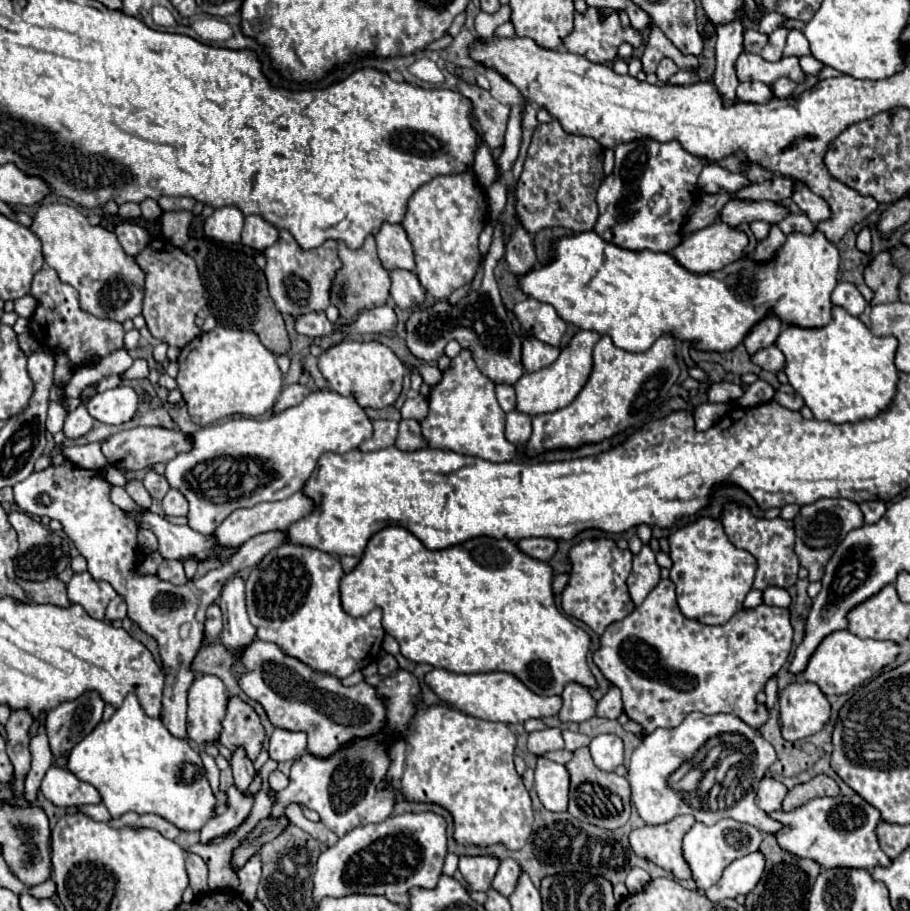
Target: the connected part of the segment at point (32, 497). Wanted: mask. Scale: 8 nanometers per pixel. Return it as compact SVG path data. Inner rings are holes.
M71 459L59 465L51 465L45 471L35 471L29 479L13 487L15 503L21 511L37 517L51 517L63 525L67 537L75 543L77 551L85 557L89 573L97 581L107 581L125 599L129 617L147 635L159 643L159 655L163 661L165 689L163 689L163 711L161 723L171 735L187 739L187 689L195 679L191 663L203 641L203 623L207 607L219 597L227 579L245 567L257 565L269 551L289 541L287 531L267 531L245 541L239 551L223 563L223 567L209 571L201 579L191 579L185 585L173 585L159 579L157 575L137 575L135 569L141 563L141 549L137 545L137 525L131 517L119 511L109 499L113 485L103 477L101 471L81 469Z

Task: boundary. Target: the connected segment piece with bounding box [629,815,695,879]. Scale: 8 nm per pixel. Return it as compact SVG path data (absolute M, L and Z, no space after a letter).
M679 815L669 823L645 825L629 833L631 849L665 871L671 871L677 879L689 879L691 869L681 853L681 839L691 829L695 819L691 815Z

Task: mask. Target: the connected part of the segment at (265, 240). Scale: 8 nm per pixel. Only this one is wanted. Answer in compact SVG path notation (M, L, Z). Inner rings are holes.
M247 215L245 217L245 227L243 227L243 243L257 249L265 251L269 245L273 245L279 237L279 231L261 215Z

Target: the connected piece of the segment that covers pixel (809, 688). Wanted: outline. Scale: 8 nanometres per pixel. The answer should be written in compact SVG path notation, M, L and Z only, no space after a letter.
M795 681L779 693L779 721L785 741L797 741L823 729L831 705L815 683Z

